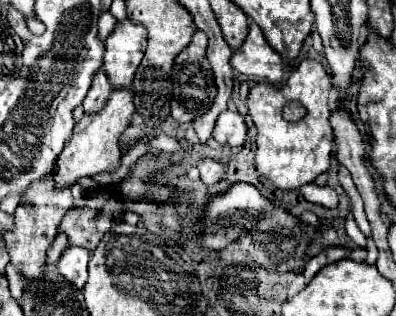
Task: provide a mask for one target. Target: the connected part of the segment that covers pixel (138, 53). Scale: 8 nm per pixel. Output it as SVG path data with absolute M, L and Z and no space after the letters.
M123 20L115 26L113 34L105 40L105 74L115 88L133 86L135 72L145 54L147 30L131 20Z

